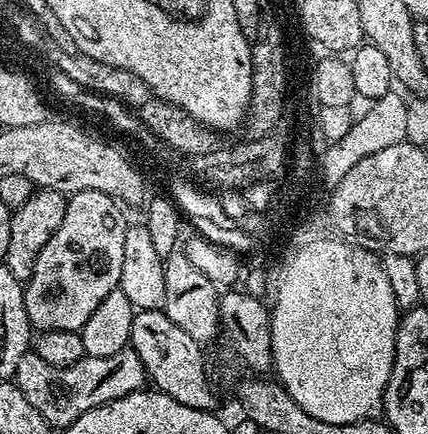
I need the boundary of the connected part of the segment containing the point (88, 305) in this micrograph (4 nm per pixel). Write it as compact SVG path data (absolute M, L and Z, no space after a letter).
M77 191L67 198L60 229L56 229L56 233L48 237L48 245L40 249L40 257L36 257L36 265L24 283L24 305L28 321L35 332L52 329L81 332L84 321L96 313L101 301L118 289L120 264L124 262L124 233L128 226L128 219L122 216L121 209L119 200L99 191Z

